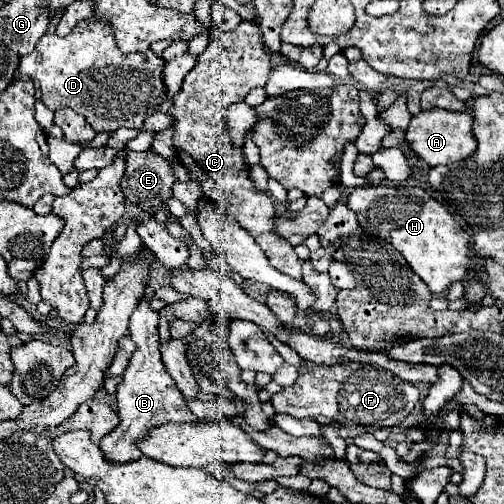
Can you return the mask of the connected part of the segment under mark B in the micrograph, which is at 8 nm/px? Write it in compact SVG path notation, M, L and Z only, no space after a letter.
M142 299L130 317L130 337L136 343L136 351L132 353L128 367L124 371L124 381L116 389L118 399L118 415L120 425L102 437L100 449L106 459L112 463L128 463L136 461L142 451L136 447L136 439L144 439L150 429L160 427L164 423L196 423L198 417L186 407L184 395L178 391L174 379L166 373L160 359L160 337L158 337L158 313L150 309L150 303Z

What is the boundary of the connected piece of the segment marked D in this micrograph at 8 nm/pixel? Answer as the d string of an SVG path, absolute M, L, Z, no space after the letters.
M90 17L76 23L66 37L44 35L36 51L20 59L20 73L36 79L42 91L42 103L48 109L70 107L86 117L94 133L112 133L118 127L142 131L144 119L158 111L166 99L164 65L166 61L152 51L122 53L114 41L110 21Z

